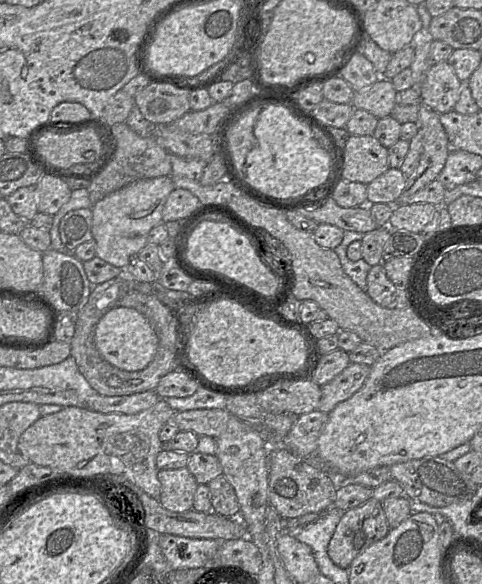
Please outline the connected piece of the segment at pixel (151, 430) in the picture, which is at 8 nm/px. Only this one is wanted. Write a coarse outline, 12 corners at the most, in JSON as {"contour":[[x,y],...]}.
{"contour":[[165,399],[136,414],[66,406],[20,436],[30,463],[108,474],[159,499]]}

